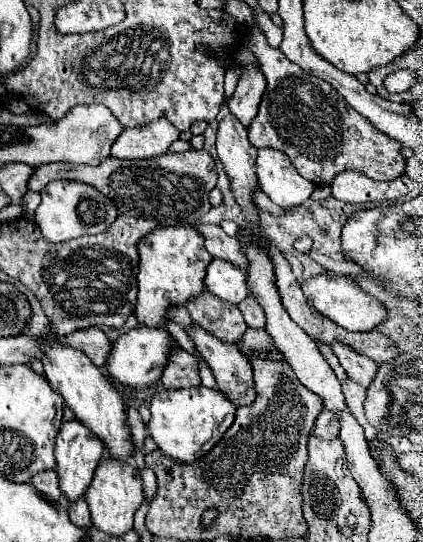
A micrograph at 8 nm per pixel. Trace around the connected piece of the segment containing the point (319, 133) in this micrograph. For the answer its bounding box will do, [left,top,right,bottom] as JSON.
[244,26,406,186]

